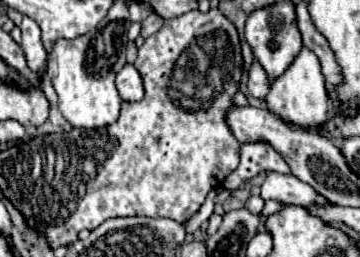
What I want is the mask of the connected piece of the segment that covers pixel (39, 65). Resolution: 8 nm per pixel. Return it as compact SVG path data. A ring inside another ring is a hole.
M24 17L22 19L22 49L24 49L24 55L28 59L28 67L32 71L46 71L46 59L48 59L48 53L42 45L42 37L40 37L40 27L34 19L30 17Z

